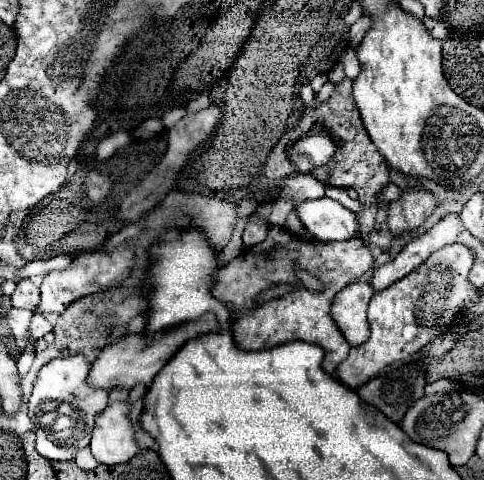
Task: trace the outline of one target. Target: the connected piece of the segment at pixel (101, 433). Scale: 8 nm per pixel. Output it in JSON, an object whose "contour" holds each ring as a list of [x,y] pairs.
{"contour":[[[114,401],[96,417],[90,449],[100,463],[126,463],[138,453],[138,443],[128,415],[130,401]]]}

